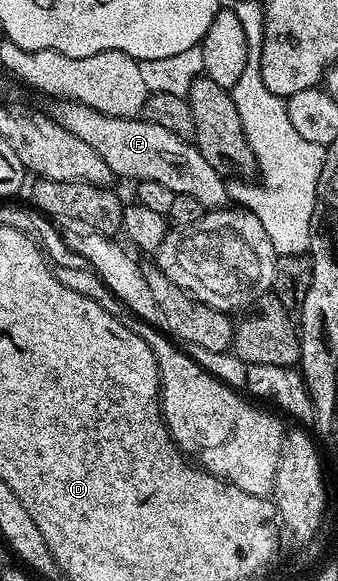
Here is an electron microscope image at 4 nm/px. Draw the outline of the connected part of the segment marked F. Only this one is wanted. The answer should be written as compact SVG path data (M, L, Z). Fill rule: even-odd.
M64 102L59 106L58 123L96 150L109 166L113 177L125 176L129 182L159 182L178 196L198 198L198 202L206 210L223 208L229 203L225 177L220 176L218 170L214 170L214 166L206 162L206 158L202 158L195 143L178 138L178 134L170 134L170 130L143 118L107 116L90 106L71 102Z

